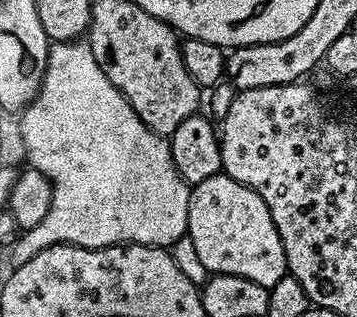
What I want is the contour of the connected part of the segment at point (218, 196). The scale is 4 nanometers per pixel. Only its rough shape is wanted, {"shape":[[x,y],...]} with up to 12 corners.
{"shape":[[191,186],[186,237],[208,275],[270,288],[288,273],[251,186]]}

